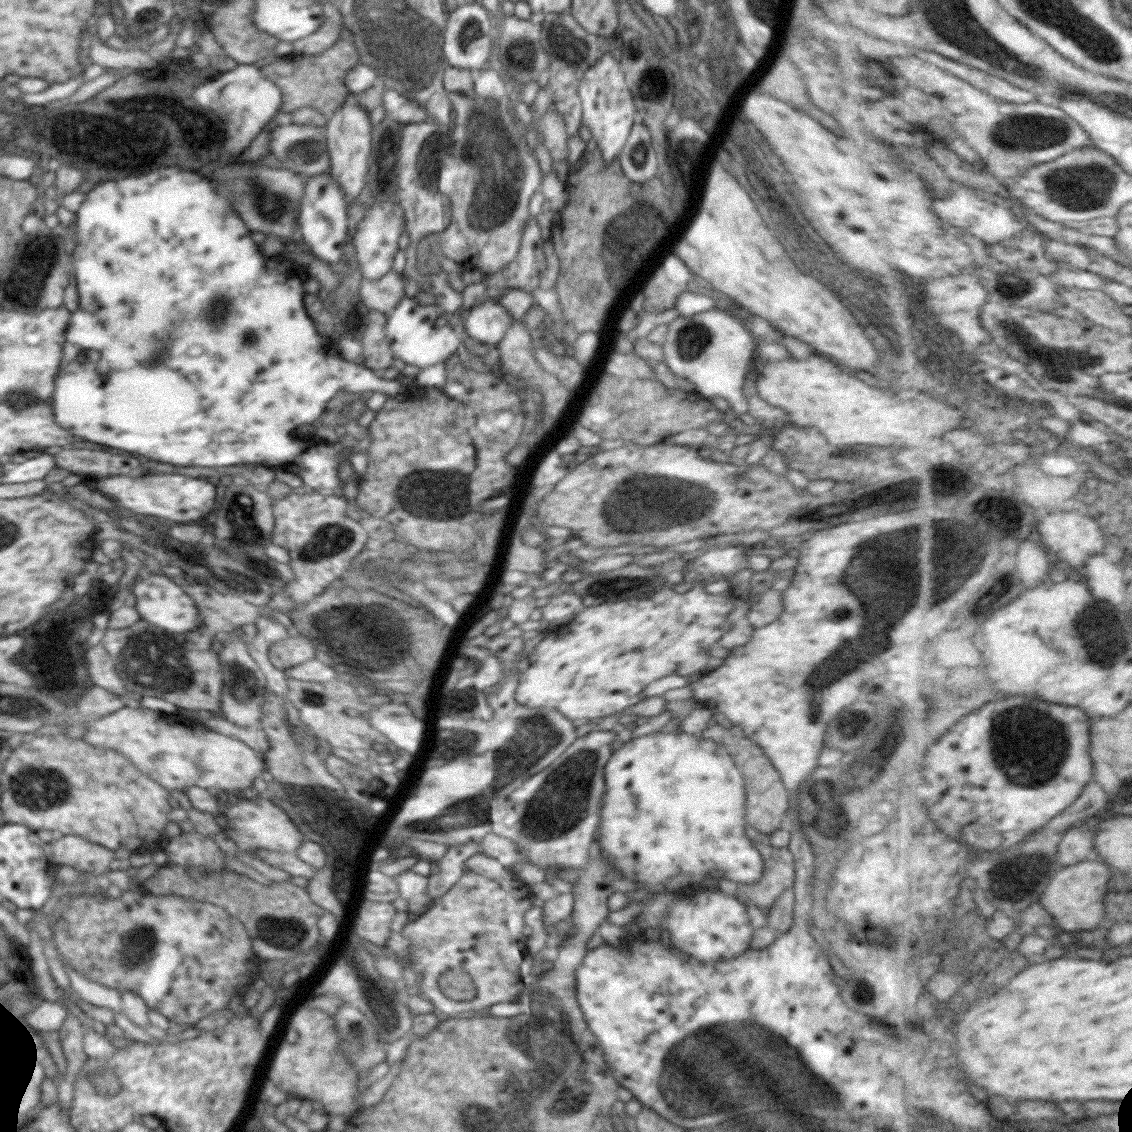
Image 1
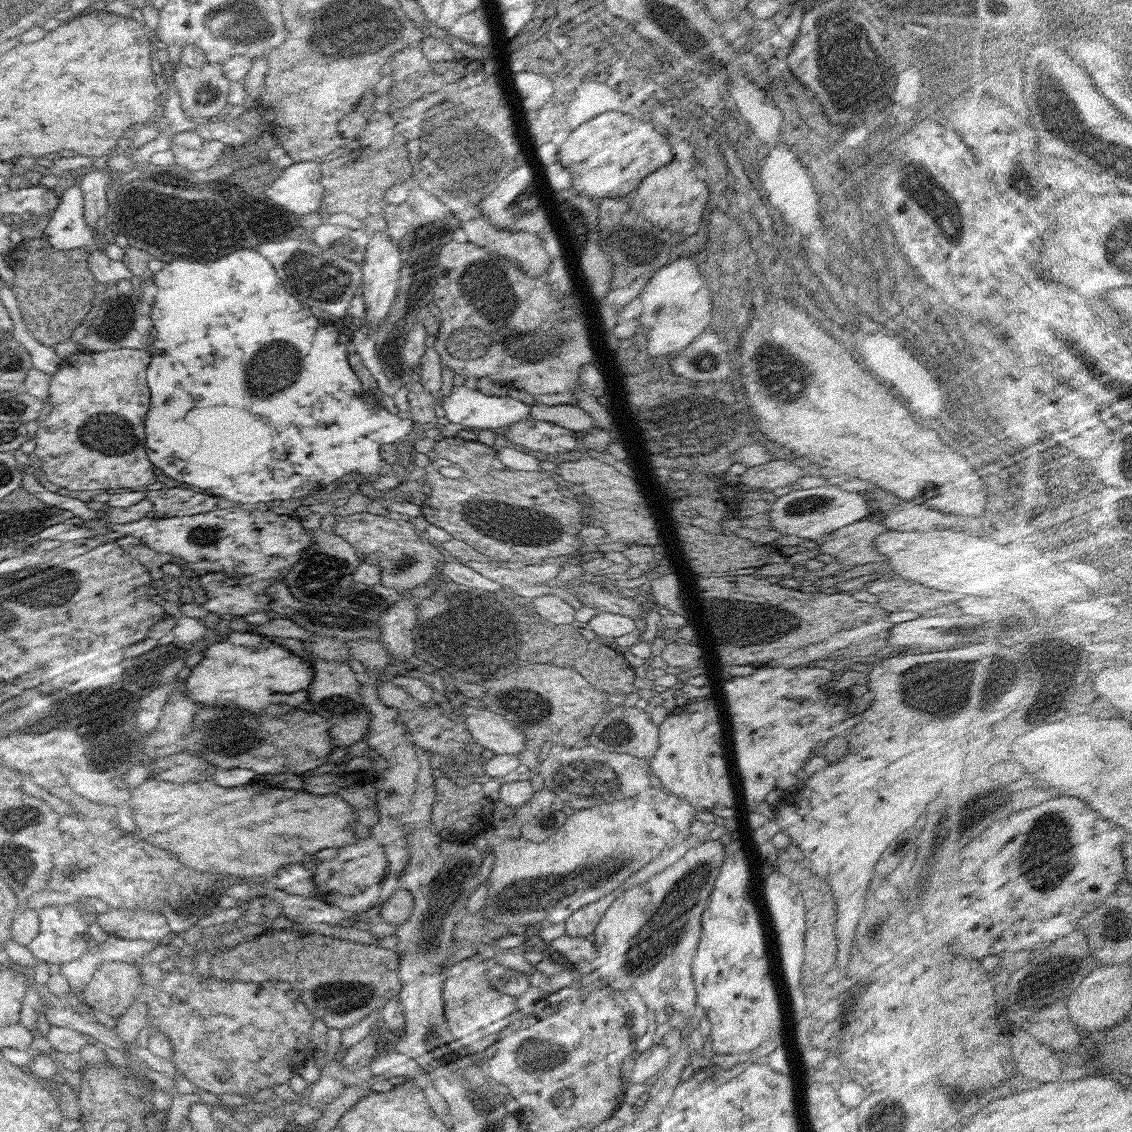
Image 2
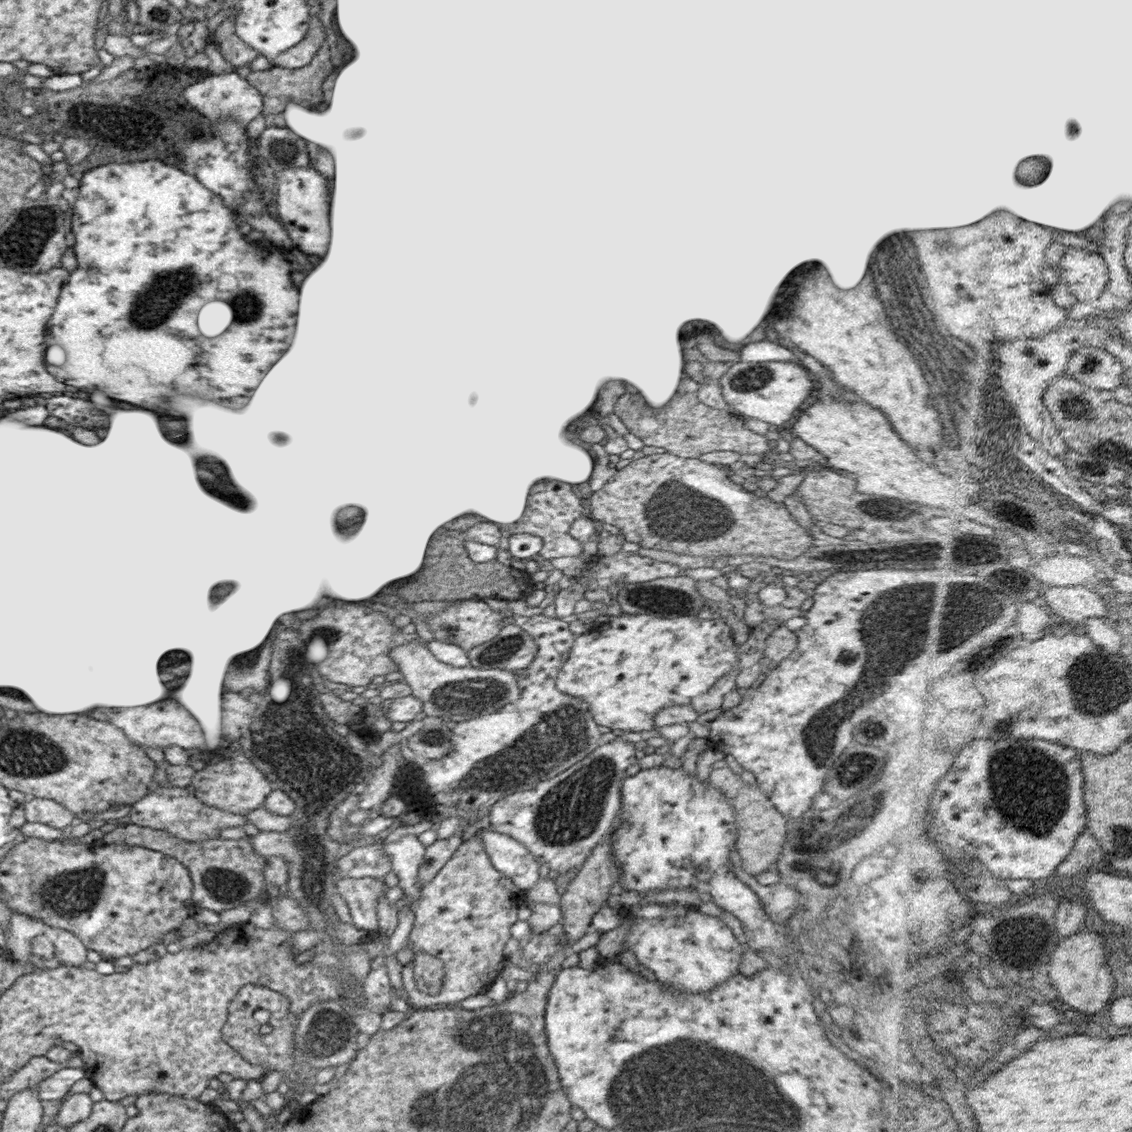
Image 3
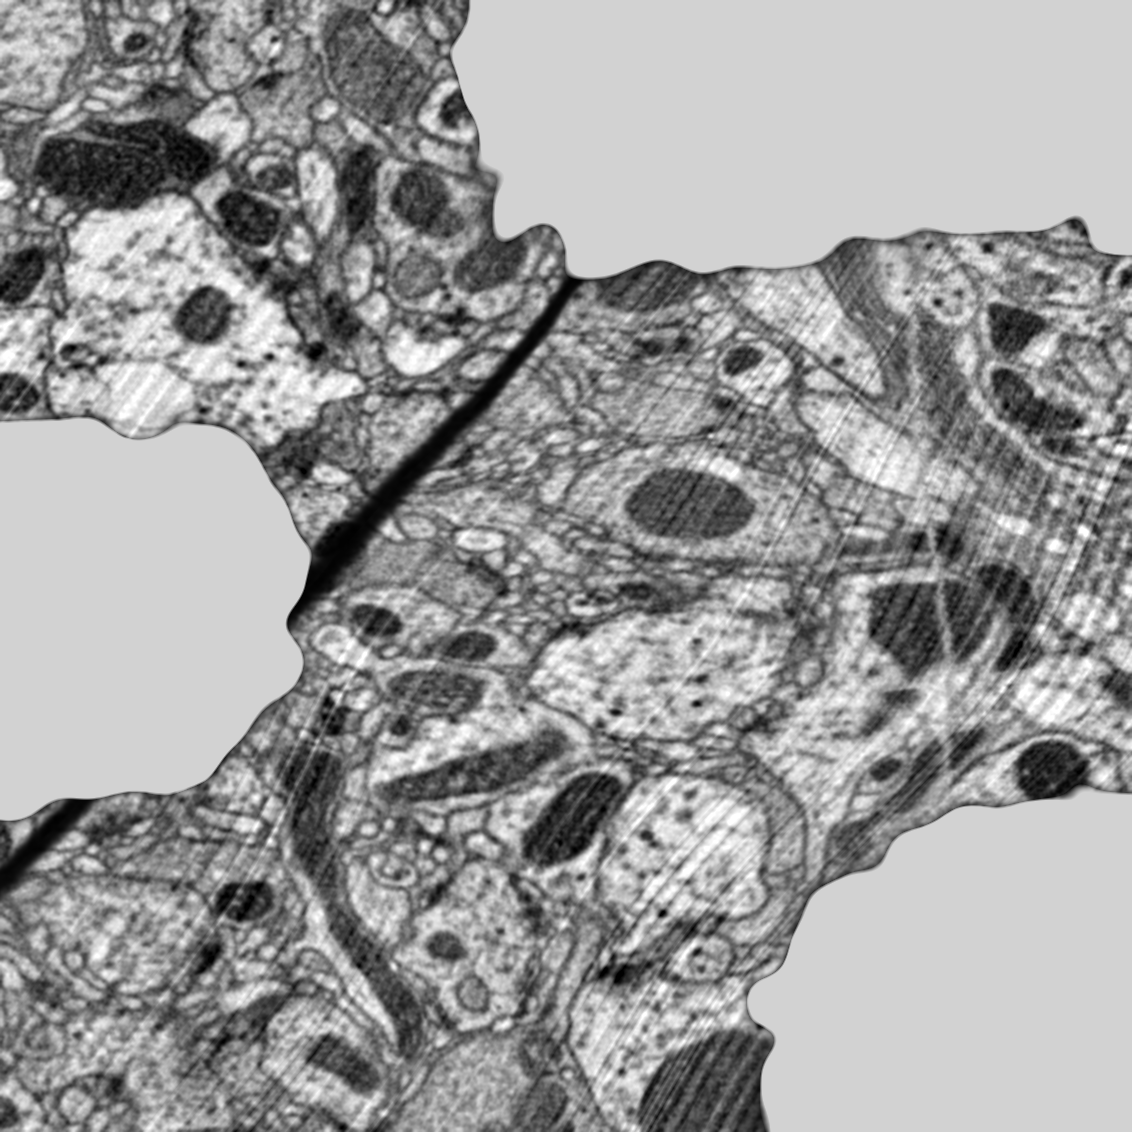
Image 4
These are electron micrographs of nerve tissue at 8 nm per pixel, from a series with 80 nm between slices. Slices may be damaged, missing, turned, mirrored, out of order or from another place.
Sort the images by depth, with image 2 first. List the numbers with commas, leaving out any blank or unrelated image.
2, 4, 1, 3

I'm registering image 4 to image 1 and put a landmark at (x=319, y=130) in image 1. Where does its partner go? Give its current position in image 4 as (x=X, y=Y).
(x=288, y=155)

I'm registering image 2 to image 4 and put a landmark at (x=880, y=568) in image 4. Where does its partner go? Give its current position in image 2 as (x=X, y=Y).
(x=926, y=649)

